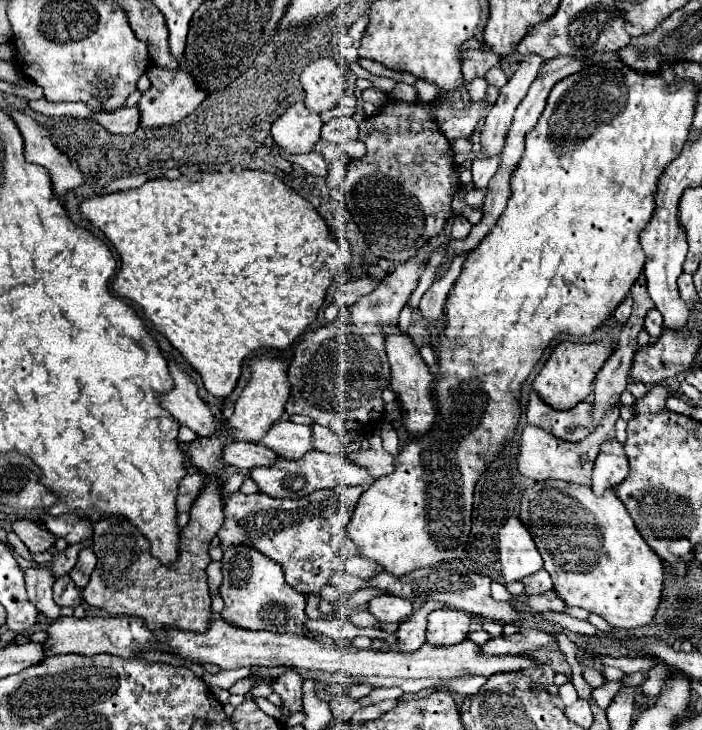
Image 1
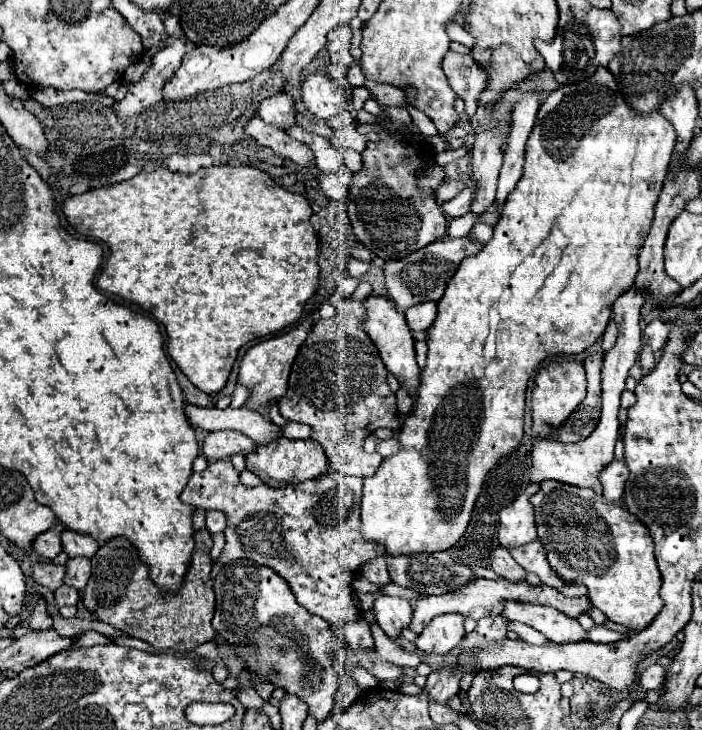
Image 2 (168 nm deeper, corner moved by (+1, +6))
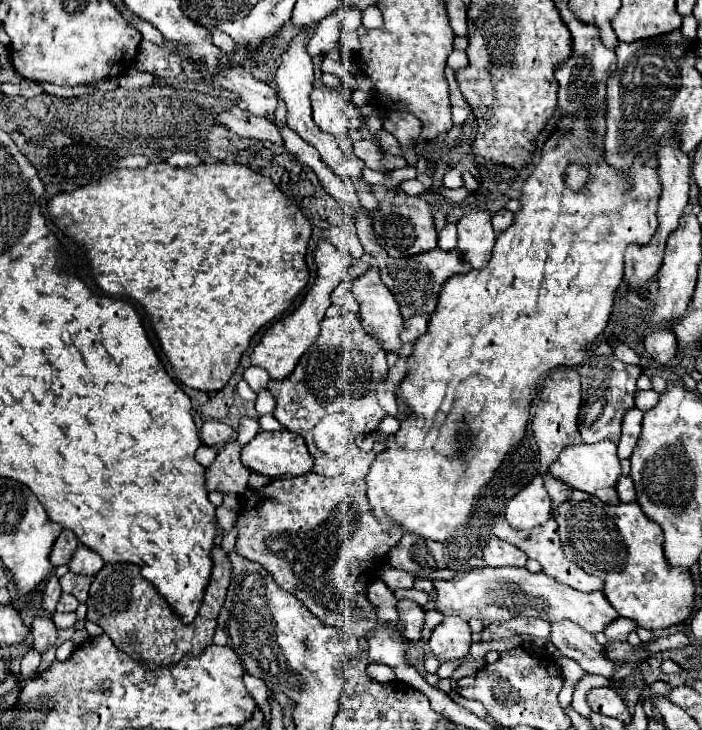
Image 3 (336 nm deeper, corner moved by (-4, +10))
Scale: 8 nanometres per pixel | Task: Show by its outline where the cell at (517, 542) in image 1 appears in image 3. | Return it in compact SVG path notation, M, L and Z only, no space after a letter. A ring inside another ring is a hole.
M537 474L519 494L507 500L505 520L515 530L531 530L551 516L551 496L545 490L541 474Z

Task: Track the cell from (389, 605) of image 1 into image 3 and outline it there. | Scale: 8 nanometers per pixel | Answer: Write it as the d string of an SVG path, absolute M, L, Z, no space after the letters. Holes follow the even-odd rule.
M399 600L397 602L397 612L401 620L401 632L409 642L421 640L421 628L423 628L423 616L425 610L413 602L413 600Z

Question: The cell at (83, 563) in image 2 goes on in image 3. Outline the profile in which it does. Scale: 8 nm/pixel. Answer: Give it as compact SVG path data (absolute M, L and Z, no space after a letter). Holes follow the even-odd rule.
M67 572L65 576L59 578L59 582L61 582L63 592L73 594L79 602L85 602L87 600L87 592L89 592L89 586L91 586L91 578L89 576Z

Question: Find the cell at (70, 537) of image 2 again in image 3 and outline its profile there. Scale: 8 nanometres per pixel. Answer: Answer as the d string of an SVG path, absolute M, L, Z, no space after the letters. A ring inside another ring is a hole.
M79 544L77 550L73 552L71 556L71 562L69 562L69 570L75 572L75 574L87 574L87 576L93 576L97 574L97 570L103 566L103 558L93 552L91 548Z

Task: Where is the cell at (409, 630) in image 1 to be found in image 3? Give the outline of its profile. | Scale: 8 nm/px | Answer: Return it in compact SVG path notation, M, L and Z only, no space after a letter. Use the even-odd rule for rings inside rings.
M475 568L471 572L459 574L453 580L433 580L437 598L435 610L443 616L461 616L465 620L479 618L479 620L507 620L513 616L539 616L547 622L557 620L571 620L583 630L595 634L601 632L611 620L617 618L615 610L603 592L579 592L567 584L557 582L555 578L539 572L531 574L527 568Z

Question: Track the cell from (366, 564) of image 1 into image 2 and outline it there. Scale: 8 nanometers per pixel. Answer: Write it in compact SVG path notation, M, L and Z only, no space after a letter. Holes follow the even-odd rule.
M384 556L374 558L374 560L366 562L366 564L362 564L362 566L360 566L360 574L362 574L366 580L370 580L372 584L380 586L380 588L392 582L390 576L388 576L388 570L386 570L386 558L384 558Z

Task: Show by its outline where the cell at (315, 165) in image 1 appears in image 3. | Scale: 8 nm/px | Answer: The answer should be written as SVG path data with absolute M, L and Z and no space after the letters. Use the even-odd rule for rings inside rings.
M233 106L229 112L223 112L221 118L217 118L219 124L231 128L235 134L243 138L255 138L255 140L269 140L273 144L283 146L283 138L279 134L279 128L267 120L267 118L255 118L249 110Z

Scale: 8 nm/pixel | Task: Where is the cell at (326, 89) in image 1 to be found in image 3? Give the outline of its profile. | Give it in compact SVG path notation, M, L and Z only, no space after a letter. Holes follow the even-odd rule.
M327 86L313 88L311 104L313 104L313 120L323 132L343 136L349 130L361 126L359 108L353 102L343 100L343 96L337 90L331 90Z

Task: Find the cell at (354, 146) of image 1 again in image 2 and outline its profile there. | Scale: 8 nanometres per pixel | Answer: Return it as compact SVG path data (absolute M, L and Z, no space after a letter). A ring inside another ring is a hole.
M344 150L342 154L344 154L344 162L346 162L346 168L348 168L352 174L356 174L356 170L358 170L358 168L362 168L362 160L360 160L360 154L358 154L358 152L354 152L354 150Z

